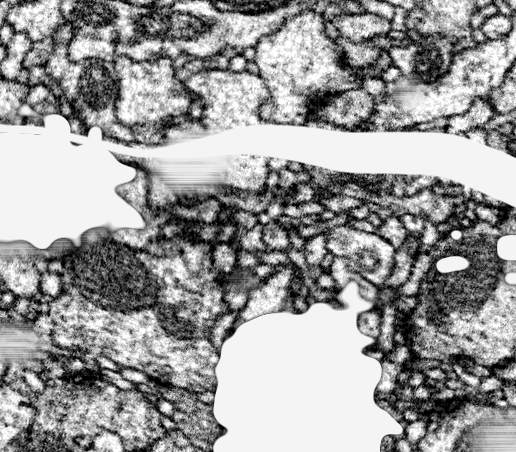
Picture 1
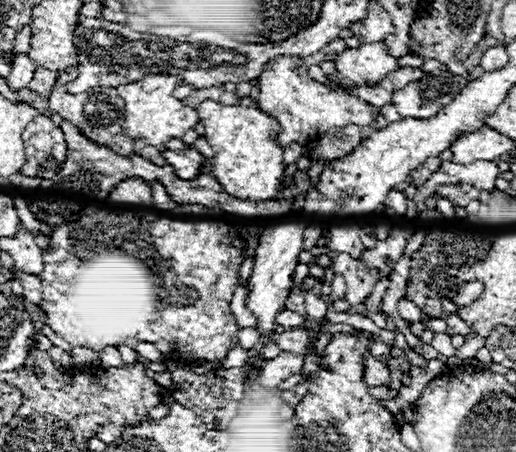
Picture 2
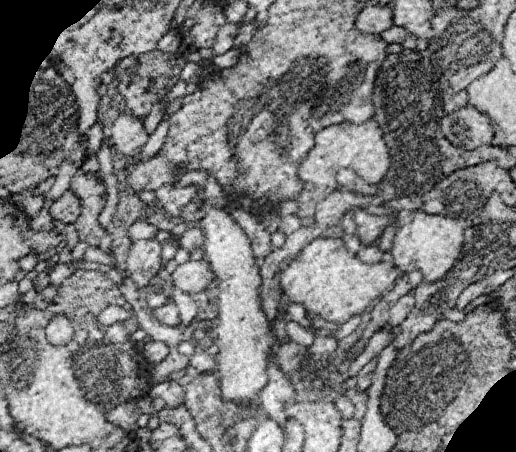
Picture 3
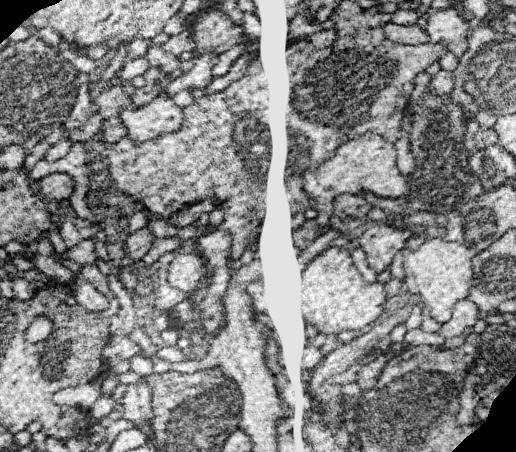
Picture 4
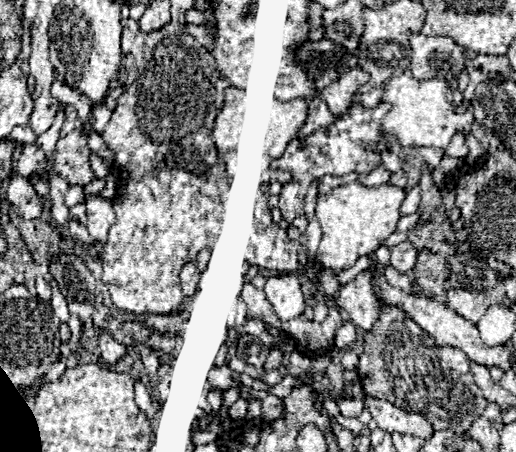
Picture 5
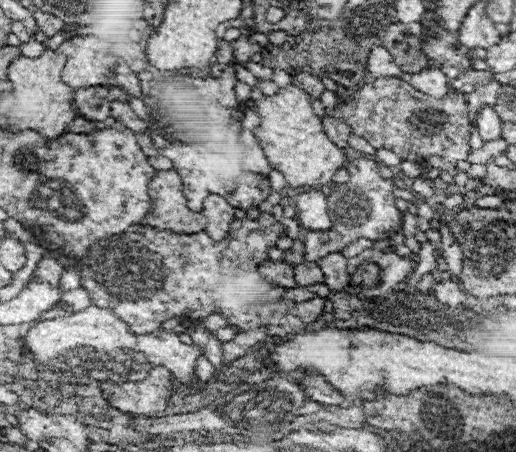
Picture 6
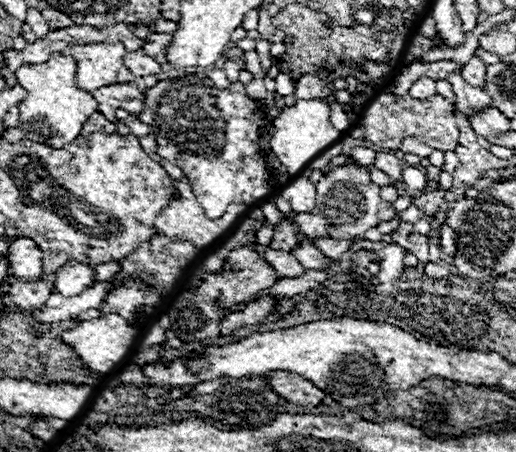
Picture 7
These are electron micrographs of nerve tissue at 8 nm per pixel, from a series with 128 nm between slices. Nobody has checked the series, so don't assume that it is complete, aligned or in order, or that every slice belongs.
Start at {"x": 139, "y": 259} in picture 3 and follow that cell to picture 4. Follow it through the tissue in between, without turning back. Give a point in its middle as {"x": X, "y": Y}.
{"x": 136, "y": 243}

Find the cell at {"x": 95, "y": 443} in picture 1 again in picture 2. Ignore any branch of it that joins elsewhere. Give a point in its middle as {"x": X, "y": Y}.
{"x": 108, "y": 434}

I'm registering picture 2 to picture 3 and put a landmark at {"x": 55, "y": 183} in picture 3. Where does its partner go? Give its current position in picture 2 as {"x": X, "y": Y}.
{"x": 354, "y": 390}

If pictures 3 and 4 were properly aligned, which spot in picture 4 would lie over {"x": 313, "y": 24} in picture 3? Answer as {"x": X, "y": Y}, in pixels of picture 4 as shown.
{"x": 346, "y": 32}

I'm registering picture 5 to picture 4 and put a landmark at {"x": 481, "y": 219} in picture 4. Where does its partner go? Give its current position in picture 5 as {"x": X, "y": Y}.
{"x": 379, "y": 48}

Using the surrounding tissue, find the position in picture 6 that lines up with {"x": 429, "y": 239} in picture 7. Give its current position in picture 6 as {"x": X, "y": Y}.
{"x": 439, "y": 246}

